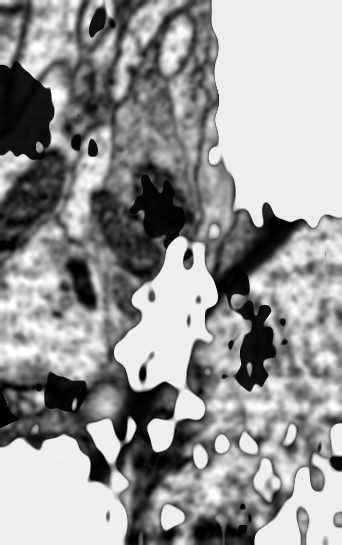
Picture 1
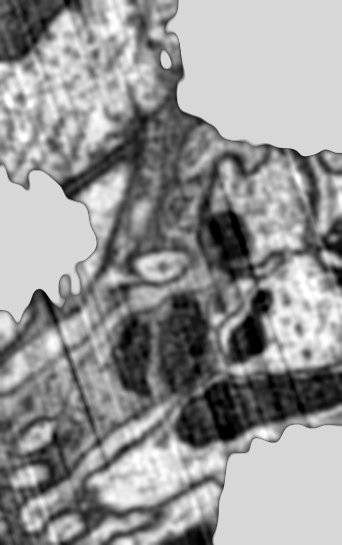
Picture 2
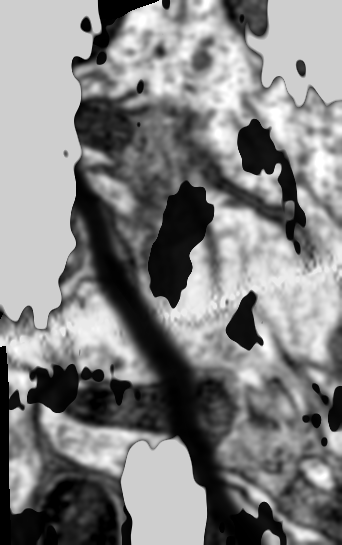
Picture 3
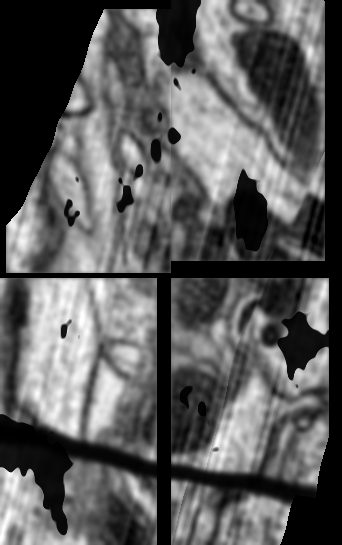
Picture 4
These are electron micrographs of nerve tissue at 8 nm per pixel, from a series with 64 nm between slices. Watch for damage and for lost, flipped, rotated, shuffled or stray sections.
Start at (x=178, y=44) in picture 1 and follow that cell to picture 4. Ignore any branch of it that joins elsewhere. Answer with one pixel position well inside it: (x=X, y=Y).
(x=132, y=154)

